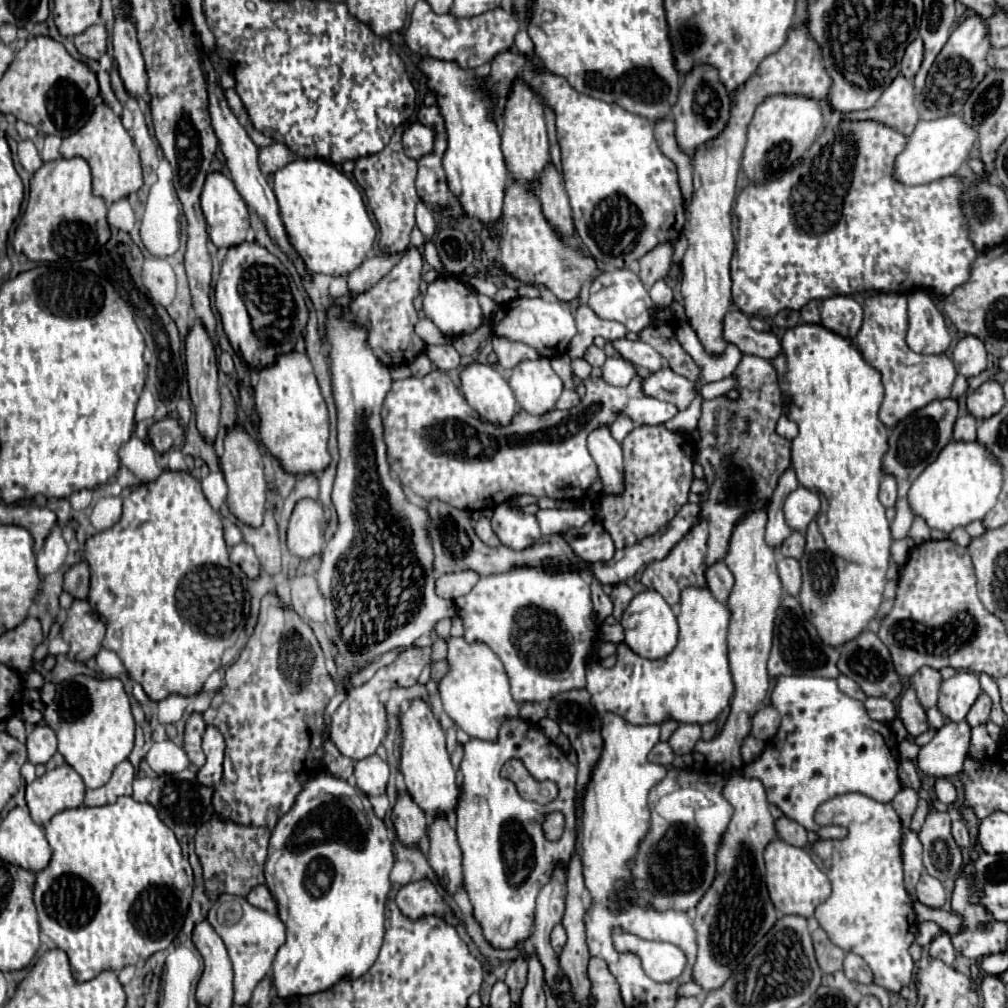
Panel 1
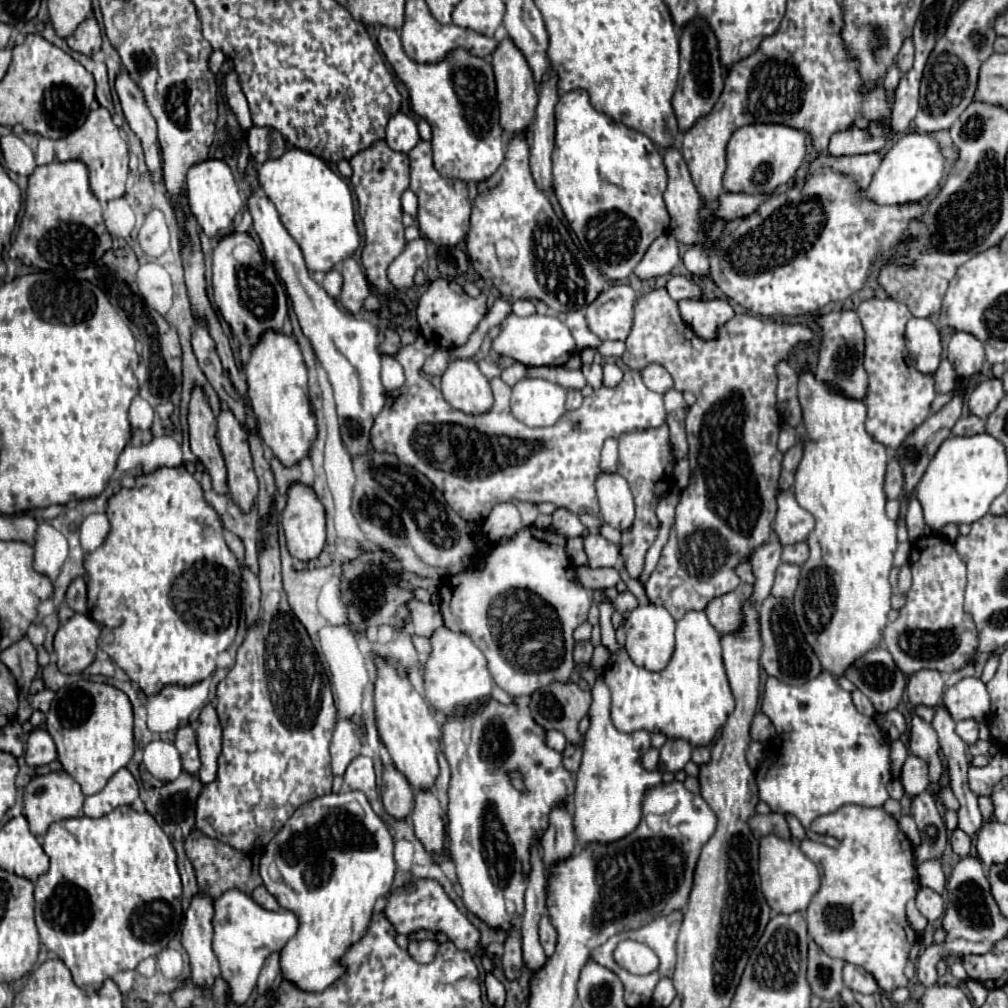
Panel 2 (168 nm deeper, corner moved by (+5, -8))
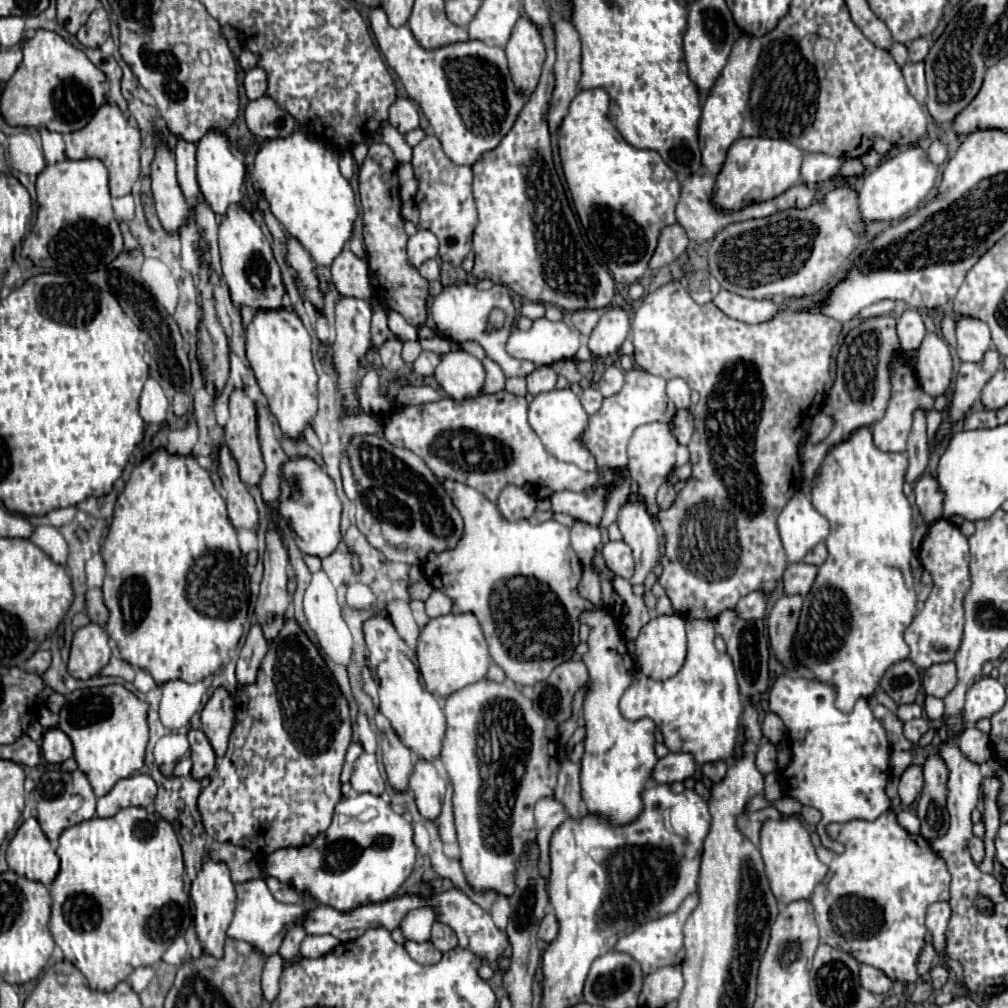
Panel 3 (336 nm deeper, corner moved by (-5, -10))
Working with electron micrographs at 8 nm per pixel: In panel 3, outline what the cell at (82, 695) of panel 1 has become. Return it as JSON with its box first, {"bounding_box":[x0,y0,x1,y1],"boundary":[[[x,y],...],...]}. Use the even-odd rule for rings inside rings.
{"bounding_box":[58,685,148,797],"boundary":[[[122,685],[78,689],[66,695],[66,705],[60,711],[58,727],[70,737],[78,769],[86,773],[98,797],[106,795],[116,781],[142,769],[148,743],[146,711],[148,705]]]}

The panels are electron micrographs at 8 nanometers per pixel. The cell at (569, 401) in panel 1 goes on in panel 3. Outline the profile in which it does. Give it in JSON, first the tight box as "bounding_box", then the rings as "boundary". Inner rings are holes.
{"bounding_box":[580,387,602,415],"boundary":[[[588,387],[588,389],[584,389],[580,401],[582,401],[584,411],[586,411],[588,415],[592,415],[592,413],[596,413],[596,411],[600,409],[600,405],[602,405],[602,395],[600,395],[600,391]]]}

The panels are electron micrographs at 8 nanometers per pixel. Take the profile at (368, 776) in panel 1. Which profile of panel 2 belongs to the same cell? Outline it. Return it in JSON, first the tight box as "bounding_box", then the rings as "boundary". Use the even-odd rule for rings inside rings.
{"bounding_box":[344,755,378,801],"boundary":[[[358,755],[348,765],[348,771],[344,773],[344,783],[350,789],[362,791],[370,801],[376,799],[378,791],[376,791],[376,775],[374,775],[374,767],[372,767],[372,759]]]}

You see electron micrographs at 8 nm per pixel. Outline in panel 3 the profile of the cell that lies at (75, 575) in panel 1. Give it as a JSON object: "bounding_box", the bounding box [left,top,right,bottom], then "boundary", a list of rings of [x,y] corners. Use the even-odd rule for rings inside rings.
{"bounding_box":[86,587,108,627],"boundary":[[[98,587],[86,591],[86,613],[88,613],[92,623],[98,623],[102,627],[106,625],[108,609],[106,609],[106,605],[102,601],[102,591]]]}

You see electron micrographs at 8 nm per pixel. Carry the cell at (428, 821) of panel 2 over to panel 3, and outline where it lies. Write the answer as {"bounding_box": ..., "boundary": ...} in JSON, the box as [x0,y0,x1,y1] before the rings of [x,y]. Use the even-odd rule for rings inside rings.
{"bounding_box":[410,759,446,823],"boundary":[[[418,759],[410,777],[410,789],[416,799],[416,807],[420,815],[432,823],[436,823],[440,809],[442,809],[442,799],[444,799],[444,789],[446,781],[442,781],[436,773],[436,767],[432,761]]]}

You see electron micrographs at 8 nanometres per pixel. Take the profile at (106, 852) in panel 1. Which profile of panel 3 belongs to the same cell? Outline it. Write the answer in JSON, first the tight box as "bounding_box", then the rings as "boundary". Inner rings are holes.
{"bounding_box":[50,807,192,991],"boundary":[[[126,807],[120,809],[114,817],[110,819],[100,819],[100,817],[92,817],[88,821],[82,821],[78,825],[68,827],[62,835],[60,835],[60,845],[56,849],[56,855],[60,857],[60,871],[54,879],[54,883],[50,885],[50,895],[52,895],[52,915],[50,915],[50,933],[54,937],[54,943],[64,951],[64,957],[68,961],[72,961],[86,977],[88,985],[92,989],[98,991],[112,991],[120,981],[126,981],[126,977],[136,969],[136,967],[150,967],[154,963],[158,963],[164,955],[164,951],[170,947],[170,943],[184,935],[184,931],[188,929],[192,917],[190,917],[190,899],[184,891],[184,863],[182,863],[182,849],[180,843],[176,839],[176,833],[172,829],[172,825],[162,819],[160,815],[150,815],[146,813],[146,809],[142,807]]]}

